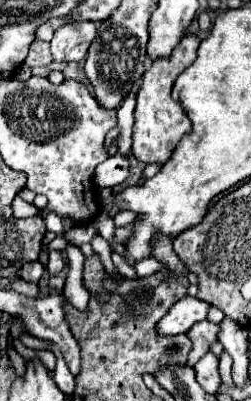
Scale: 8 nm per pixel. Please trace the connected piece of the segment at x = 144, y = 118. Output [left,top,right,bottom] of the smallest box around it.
[130,36,200,164]

